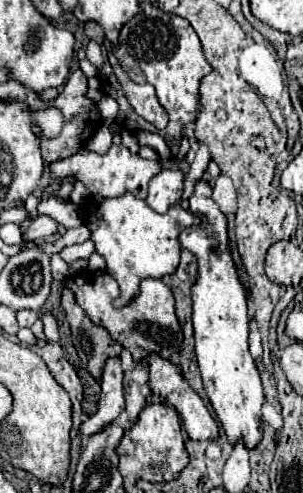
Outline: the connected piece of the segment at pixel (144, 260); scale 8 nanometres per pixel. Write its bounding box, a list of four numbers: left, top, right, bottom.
[86,192,200,308]

